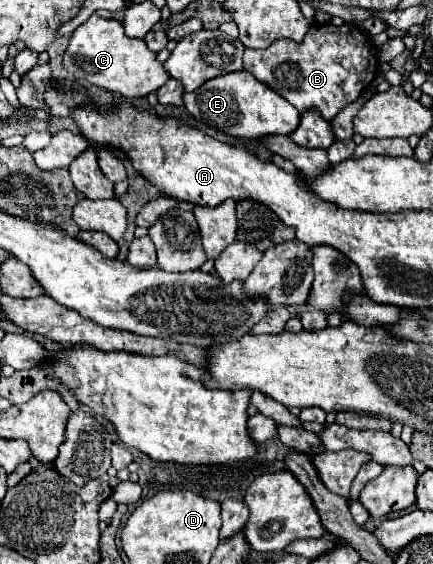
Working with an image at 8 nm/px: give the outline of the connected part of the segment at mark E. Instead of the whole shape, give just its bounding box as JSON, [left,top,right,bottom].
[184,71,300,139]

